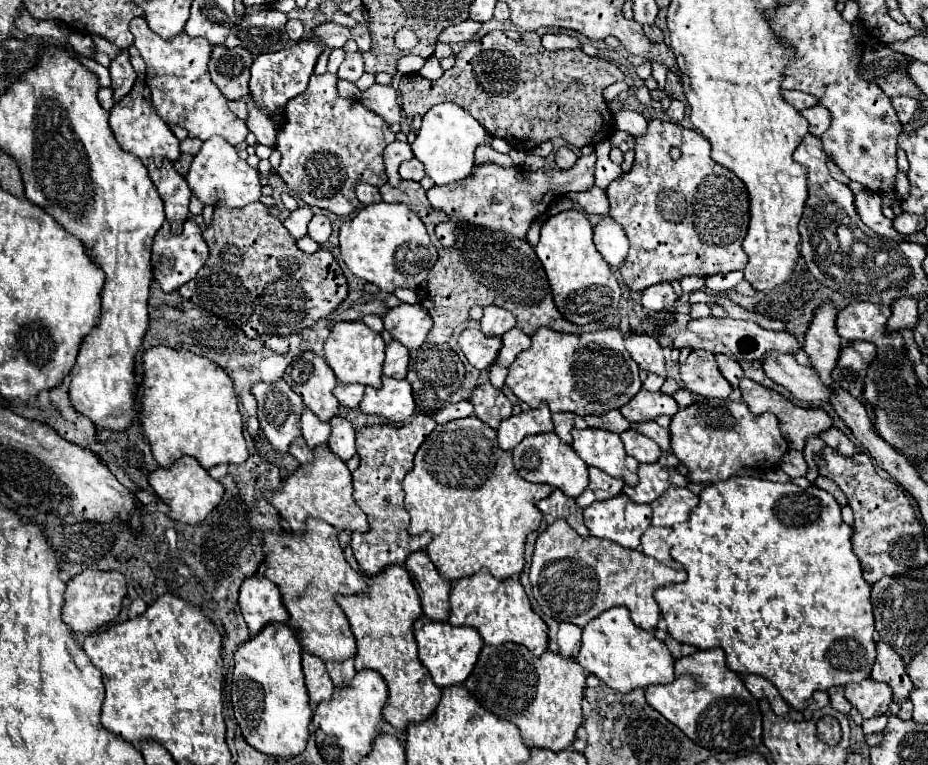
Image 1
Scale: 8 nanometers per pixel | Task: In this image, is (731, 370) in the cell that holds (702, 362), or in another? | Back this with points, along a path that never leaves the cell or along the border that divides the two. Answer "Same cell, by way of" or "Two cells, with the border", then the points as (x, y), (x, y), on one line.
Two cells, with the border (715, 355), (716, 363), (718, 364), (718, 367), (720, 368), (722, 375), (730, 382), (730, 385), (732, 385), (733, 391), (729, 398)

